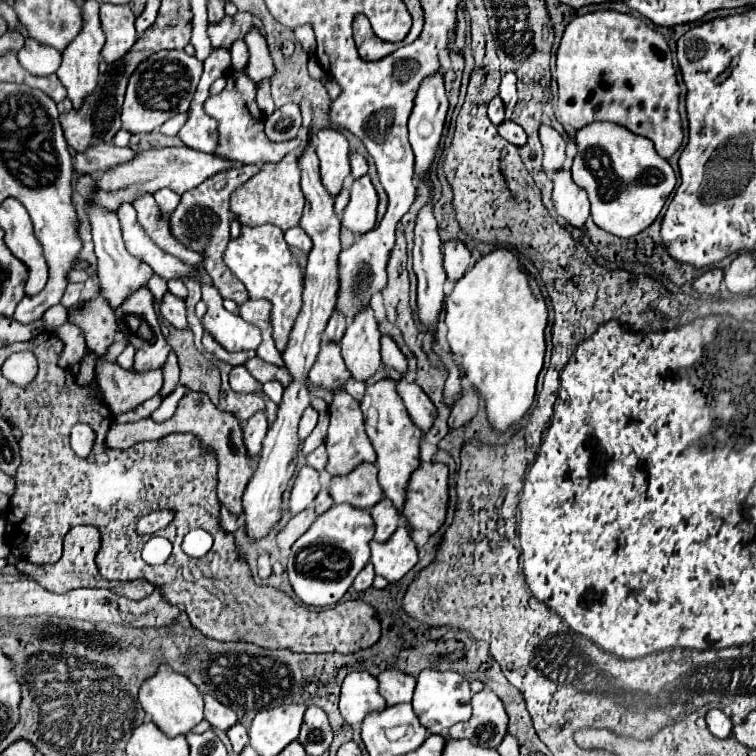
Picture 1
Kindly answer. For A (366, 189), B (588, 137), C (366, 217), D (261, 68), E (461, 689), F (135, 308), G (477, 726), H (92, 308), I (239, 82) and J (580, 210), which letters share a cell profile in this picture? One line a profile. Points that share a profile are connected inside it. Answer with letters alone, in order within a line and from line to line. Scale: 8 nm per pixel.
A C
B
D
E
F
G
H
I
J

